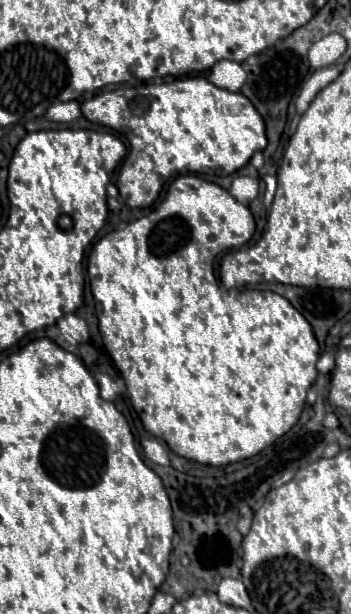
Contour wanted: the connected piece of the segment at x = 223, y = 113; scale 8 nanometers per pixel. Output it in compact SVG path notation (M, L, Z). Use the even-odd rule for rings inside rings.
M203 76L177 78L167 84L147 84L141 90L117 88L111 92L99 92L91 100L81 104L81 112L87 120L103 124L119 134L127 136L129 154L123 162L117 178L117 188L125 204L131 208L147 208L163 190L165 182L183 174L209 174L209 176L229 176L249 164L257 150L265 150L265 122L255 110L251 100L243 94L221 90Z

